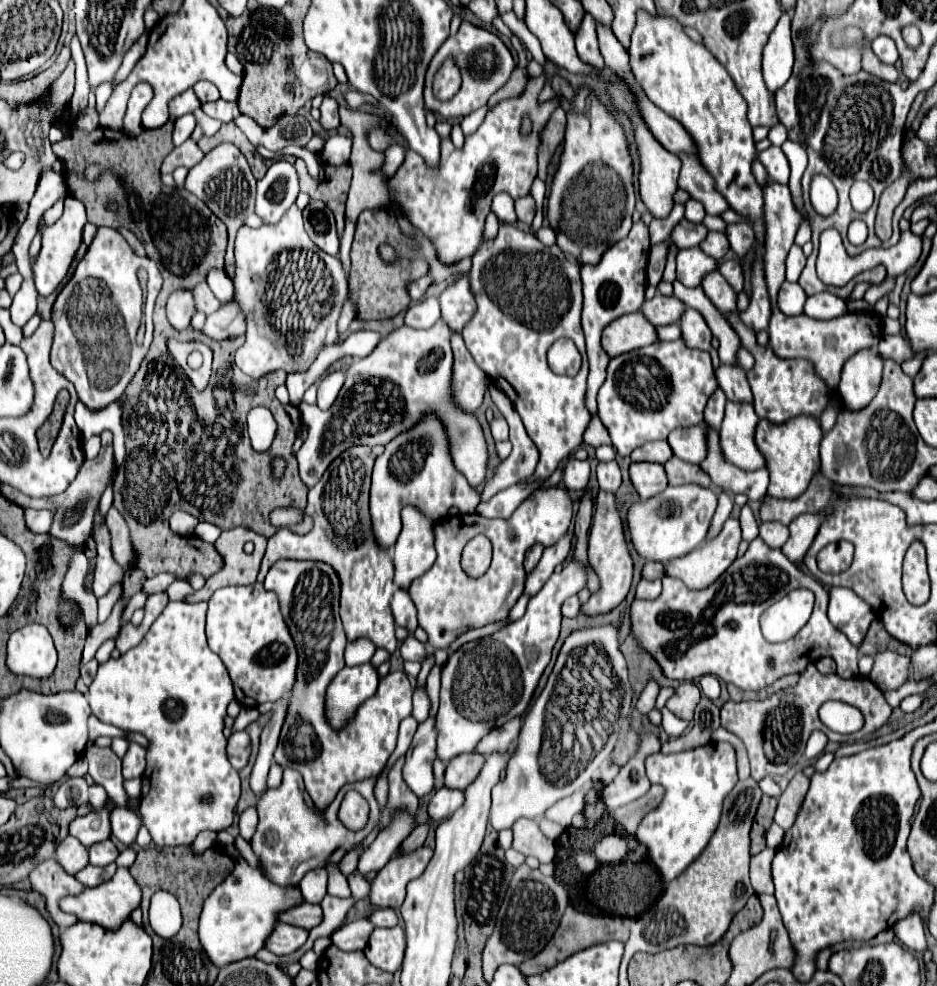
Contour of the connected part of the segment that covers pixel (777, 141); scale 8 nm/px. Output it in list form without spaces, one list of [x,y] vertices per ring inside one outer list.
[[[777,123],[777,125],[769,131],[769,139],[771,139],[773,145],[783,145],[783,143],[787,141],[787,129],[785,129],[781,123]]]

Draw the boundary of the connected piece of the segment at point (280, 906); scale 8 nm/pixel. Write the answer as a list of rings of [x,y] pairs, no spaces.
[[[237,859],[233,873],[221,885],[217,885],[203,905],[203,915],[199,921],[201,947],[217,967],[253,957],[259,949],[263,949],[265,937],[269,937],[277,925],[277,915],[299,905],[301,901],[303,897],[297,887],[273,885],[263,873],[249,867],[245,859]]]

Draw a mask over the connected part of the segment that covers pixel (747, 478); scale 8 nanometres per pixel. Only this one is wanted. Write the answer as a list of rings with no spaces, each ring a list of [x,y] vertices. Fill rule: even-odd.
[[[705,425],[705,433],[709,439],[709,449],[707,449],[705,461],[701,461],[699,467],[711,477],[711,483],[719,489],[725,489],[725,491],[743,493],[751,501],[763,499],[767,485],[769,485],[767,469],[755,469],[755,471],[737,469],[733,463],[727,463],[721,453],[719,431]]]

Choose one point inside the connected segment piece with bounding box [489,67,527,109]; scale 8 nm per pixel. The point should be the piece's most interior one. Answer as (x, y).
(515, 86)

